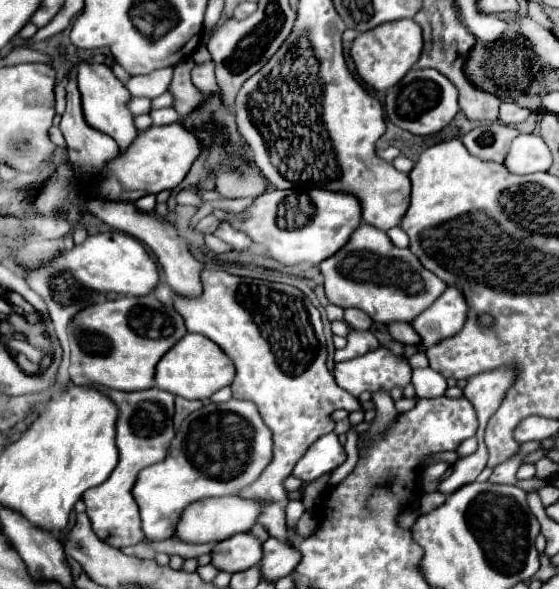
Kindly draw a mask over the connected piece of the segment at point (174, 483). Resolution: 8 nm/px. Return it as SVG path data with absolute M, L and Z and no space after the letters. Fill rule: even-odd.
M230 399L226 403L210 403L202 409L190 413L176 437L172 439L168 457L156 465L150 465L140 471L138 481L132 489L134 499L140 507L142 517L142 531L150 541L162 541L174 535L174 523L178 521L182 509L194 501L206 497L222 497L222 495L238 495L240 489L254 483L264 467L272 461L272 433L260 419L256 405L252 401L238 401Z

